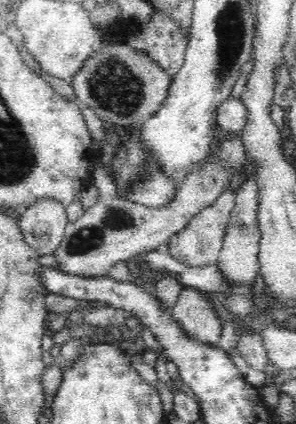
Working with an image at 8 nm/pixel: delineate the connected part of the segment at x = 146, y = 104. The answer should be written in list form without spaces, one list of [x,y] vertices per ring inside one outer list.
[[[126,44],[109,45],[87,57],[77,75],[71,79],[71,90],[75,94],[74,100],[83,108],[93,109],[102,121],[116,124],[121,130],[138,132],[165,100],[171,82],[158,64],[142,52]]]

